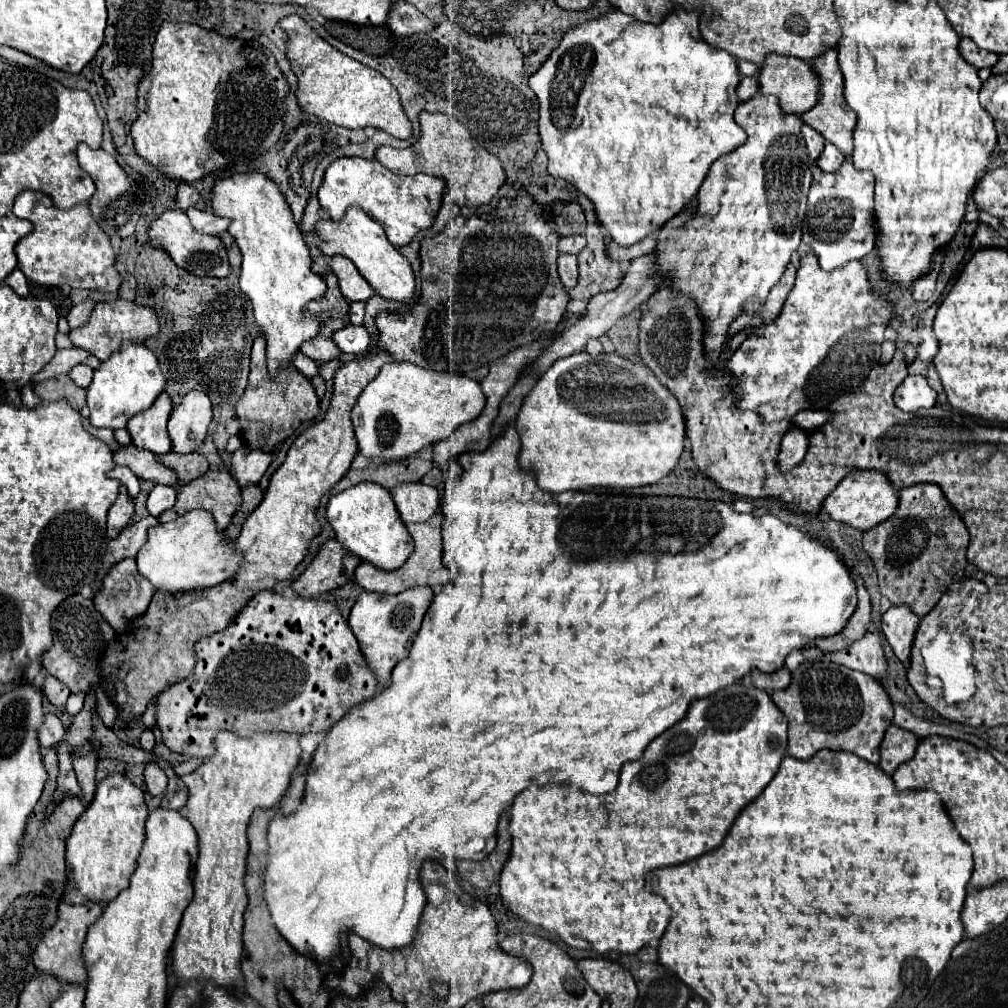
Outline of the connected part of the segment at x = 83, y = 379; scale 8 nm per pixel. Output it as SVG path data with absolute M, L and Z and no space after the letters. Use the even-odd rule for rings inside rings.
M78 364L68 372L68 376L82 388L86 388L92 382L92 374L94 374L94 370L88 364Z

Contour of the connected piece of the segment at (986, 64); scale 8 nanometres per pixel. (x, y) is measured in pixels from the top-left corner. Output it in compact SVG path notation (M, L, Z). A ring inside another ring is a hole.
M962 38L960 40L960 54L974 68L992 68L996 64L996 60L998 60L996 54L980 50L970 38Z

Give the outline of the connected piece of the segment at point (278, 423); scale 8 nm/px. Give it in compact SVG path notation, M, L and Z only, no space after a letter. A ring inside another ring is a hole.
M258 336L252 346L252 362L250 362L250 376L248 386L240 400L236 402L236 416L240 420L240 438L242 444L250 450L276 450L300 422L306 422L318 414L318 396L310 384L310 380L300 374L294 366L280 370L276 378L270 378L266 372L266 342L264 336Z

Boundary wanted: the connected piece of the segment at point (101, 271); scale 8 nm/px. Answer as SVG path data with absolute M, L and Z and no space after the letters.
M28 190L16 196L12 214L34 224L34 232L16 244L18 268L24 270L28 280L44 286L68 284L72 288L90 288L102 292L116 292L122 286L122 276L114 268L116 252L110 236L100 230L90 214L88 204L76 204L70 210L62 210L54 206L50 196Z

